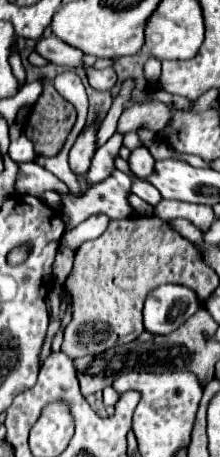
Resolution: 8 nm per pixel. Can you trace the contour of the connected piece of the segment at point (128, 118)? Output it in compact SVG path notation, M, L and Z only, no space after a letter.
M149 100L143 104L135 102L123 110L116 132L125 134L130 132L130 128L136 130L136 128L145 127L157 134L169 122L169 118L171 118L171 110L163 102L157 102L157 100Z

